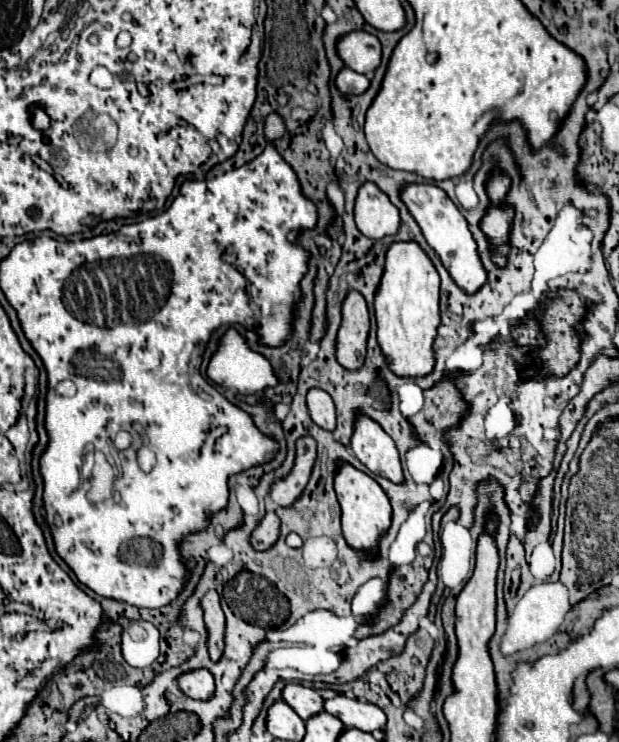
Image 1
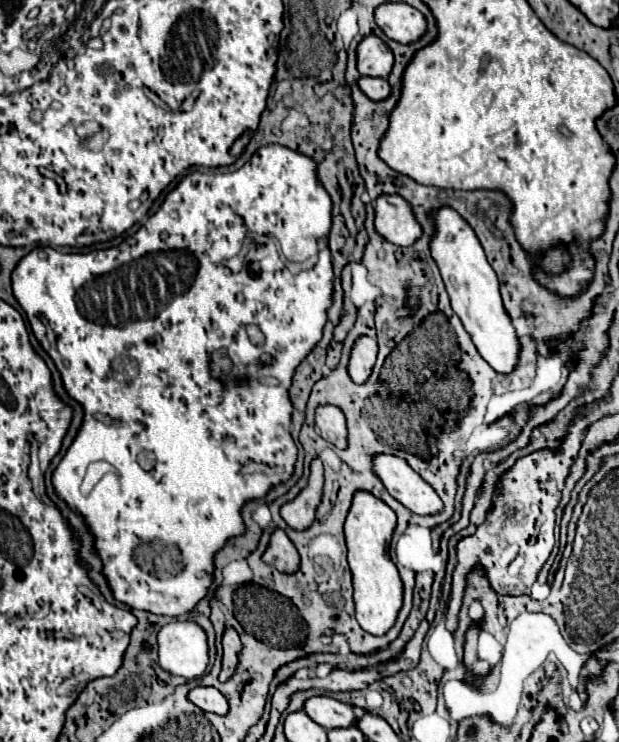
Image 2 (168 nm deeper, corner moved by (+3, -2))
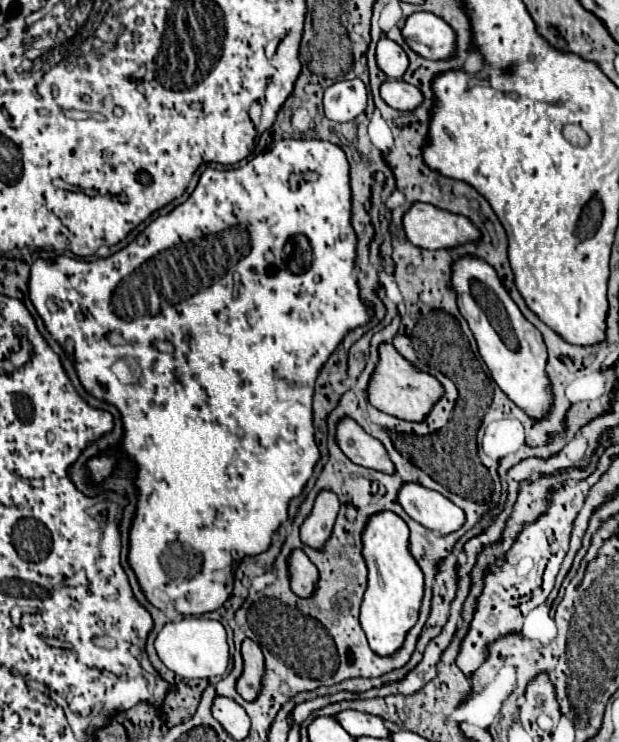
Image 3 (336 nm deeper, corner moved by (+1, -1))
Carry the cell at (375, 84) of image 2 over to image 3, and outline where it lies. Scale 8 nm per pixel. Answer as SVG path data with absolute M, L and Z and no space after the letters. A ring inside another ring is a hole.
M391 79L381 85L381 97L387 105L399 111L413 111L423 103L423 93L419 87L403 81L403 79Z

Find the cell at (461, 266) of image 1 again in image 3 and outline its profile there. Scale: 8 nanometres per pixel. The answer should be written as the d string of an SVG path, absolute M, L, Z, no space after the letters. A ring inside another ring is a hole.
M463 257L453 263L453 289L457 291L459 311L467 319L477 339L479 353L489 367L493 381L531 419L545 419L553 407L553 389L545 371L547 347L539 329L521 315L519 307L513 303L507 289L501 285L495 269L481 259ZM505 323L509 327L505 327ZM505 329L511 329L511 339L517 343L517 349L507 345Z

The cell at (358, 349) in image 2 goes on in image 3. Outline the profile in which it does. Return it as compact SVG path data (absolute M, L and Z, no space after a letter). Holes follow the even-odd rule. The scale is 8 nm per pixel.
M391 343L381 345L379 365L377 365L377 369L371 377L371 385L369 385L369 403L373 407L377 407L379 411L385 411L393 417L421 423L429 415L433 405L441 399L441 395L445 395L445 389L441 387L437 377L417 369L413 363L403 359Z

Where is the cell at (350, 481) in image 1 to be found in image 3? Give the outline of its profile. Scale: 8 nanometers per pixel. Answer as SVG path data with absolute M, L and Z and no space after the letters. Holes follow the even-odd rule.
M391 511L371 515L363 533L363 557L369 569L369 585L361 603L361 627L369 647L377 655L389 657L403 647L409 629L419 619L423 601L423 571L409 553L407 523Z

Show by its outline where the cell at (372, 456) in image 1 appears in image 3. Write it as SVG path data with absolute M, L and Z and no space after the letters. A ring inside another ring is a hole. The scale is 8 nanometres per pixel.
M417 483L403 485L399 491L399 503L411 519L443 537L461 529L465 523L463 509L445 499L441 493L429 491Z

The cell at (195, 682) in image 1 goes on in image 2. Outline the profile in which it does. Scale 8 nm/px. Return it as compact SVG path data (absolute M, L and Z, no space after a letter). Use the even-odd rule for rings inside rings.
M195 686L187 698L197 706L201 708L203 712L215 712L215 714L225 714L227 712L227 700L225 696L213 688L213 686Z

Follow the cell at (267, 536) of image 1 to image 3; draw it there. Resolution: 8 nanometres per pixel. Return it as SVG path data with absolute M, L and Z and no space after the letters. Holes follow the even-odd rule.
M295 549L291 553L289 573L291 573L291 589L297 597L305 599L305 597L311 597L315 593L319 571L301 549Z

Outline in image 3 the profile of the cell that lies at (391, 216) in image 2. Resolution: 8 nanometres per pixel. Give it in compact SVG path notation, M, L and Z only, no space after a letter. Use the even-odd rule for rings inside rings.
M415 203L409 209L409 213L403 217L403 227L405 227L407 239L413 245L423 249L453 249L453 247L475 243L481 239L481 231L465 215L455 215L451 211L433 207L429 203Z

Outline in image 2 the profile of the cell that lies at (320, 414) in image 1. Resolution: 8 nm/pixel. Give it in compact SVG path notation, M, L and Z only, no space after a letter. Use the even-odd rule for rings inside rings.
M325 404L315 410L315 426L321 430L321 436L335 444L337 448L345 448L347 440L347 428L345 428L345 416L337 406Z

